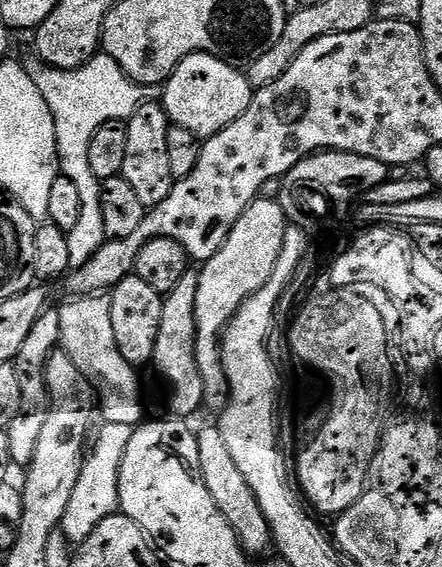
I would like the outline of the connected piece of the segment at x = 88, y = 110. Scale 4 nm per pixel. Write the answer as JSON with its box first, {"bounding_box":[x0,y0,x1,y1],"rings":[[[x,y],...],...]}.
{"bounding_box":[26,53,161,268],"rings":[[[97,53],[86,65],[78,69],[63,71],[41,63],[39,58],[32,57],[26,63],[30,78],[50,105],[50,113],[54,113],[54,129],[60,154],[60,169],[70,181],[74,181],[78,193],[82,196],[82,217],[78,217],[78,225],[67,232],[70,245],[70,261],[73,268],[84,267],[102,244],[106,242],[102,225],[102,201],[100,185],[102,180],[94,177],[94,169],[90,167],[90,141],[98,129],[107,123],[127,121],[144,103],[155,103],[161,98],[160,87],[141,87],[130,79],[108,55]]]}

